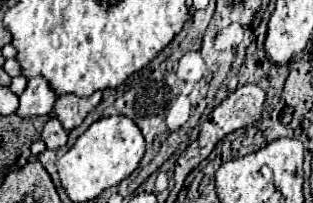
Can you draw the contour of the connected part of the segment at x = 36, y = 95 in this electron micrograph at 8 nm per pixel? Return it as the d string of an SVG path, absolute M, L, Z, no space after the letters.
M42 78L28 80L24 94L20 96L20 106L16 116L30 118L30 116L46 116L52 112L56 102L56 94L50 92L50 86Z

